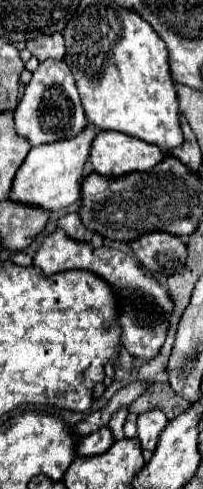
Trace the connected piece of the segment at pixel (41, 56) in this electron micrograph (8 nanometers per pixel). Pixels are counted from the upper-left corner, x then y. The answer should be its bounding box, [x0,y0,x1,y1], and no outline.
[27,33,65,61]

